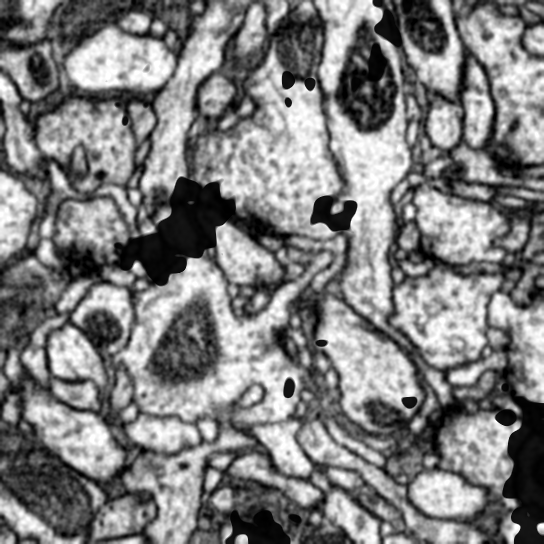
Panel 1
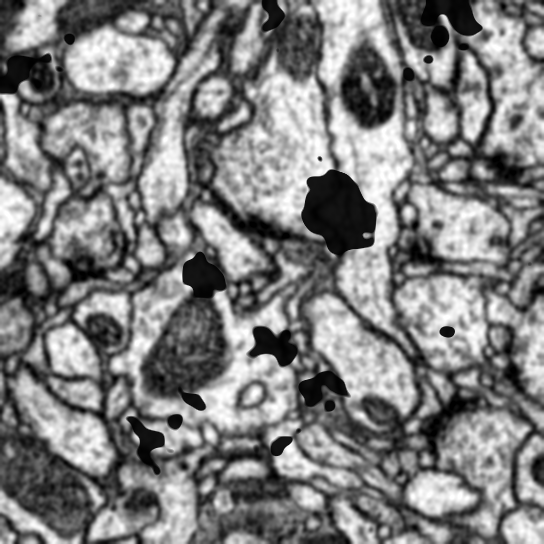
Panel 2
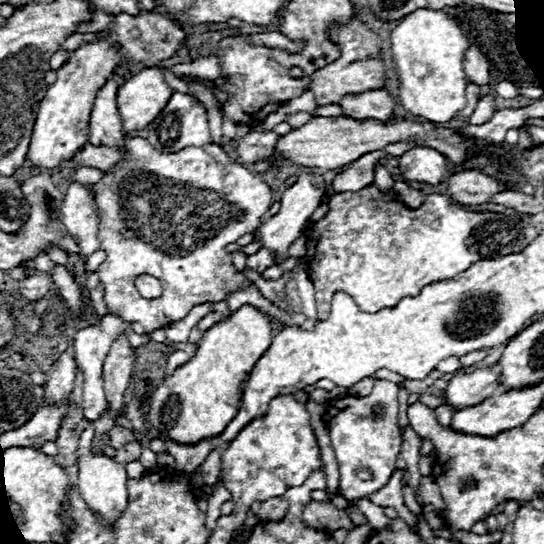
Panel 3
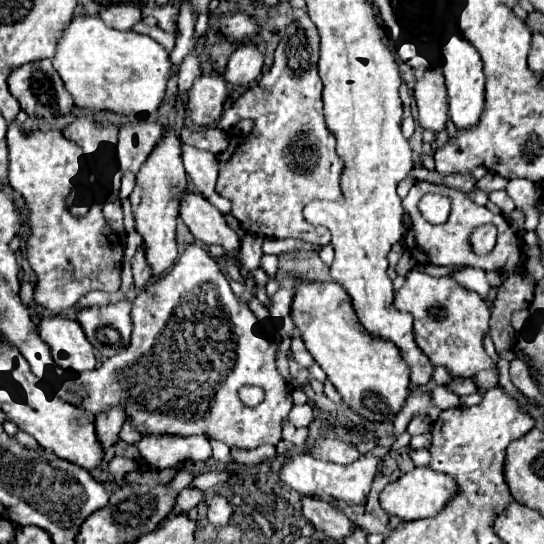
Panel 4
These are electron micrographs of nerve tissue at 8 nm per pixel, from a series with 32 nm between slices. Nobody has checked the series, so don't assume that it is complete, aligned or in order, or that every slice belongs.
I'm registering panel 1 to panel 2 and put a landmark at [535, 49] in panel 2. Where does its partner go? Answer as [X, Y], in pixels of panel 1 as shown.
[535, 49]

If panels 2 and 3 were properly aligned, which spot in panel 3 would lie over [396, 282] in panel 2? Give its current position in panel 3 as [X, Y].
[296, 394]

